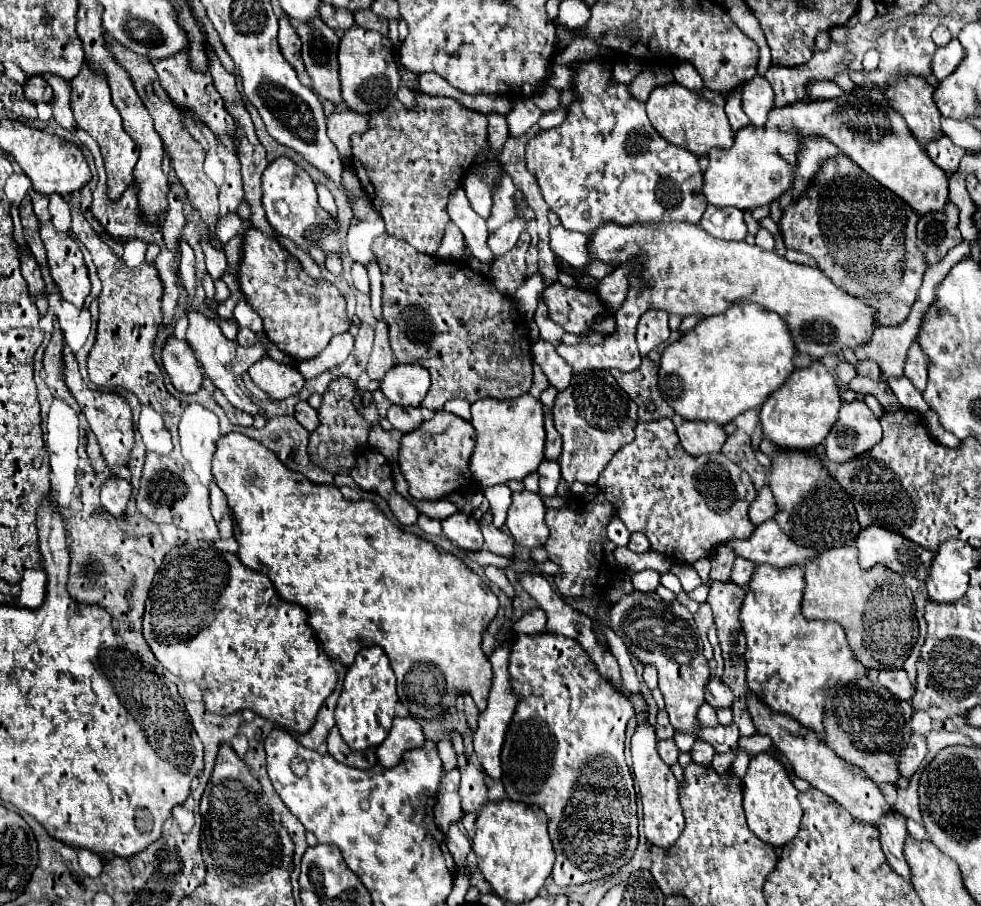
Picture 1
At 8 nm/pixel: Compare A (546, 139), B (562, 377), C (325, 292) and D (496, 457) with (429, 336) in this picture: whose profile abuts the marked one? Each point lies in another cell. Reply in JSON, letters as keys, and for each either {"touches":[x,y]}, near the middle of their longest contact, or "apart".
{"A":"apart","B":{"touches":[531,352]},"C":"apart","D":{"touches":[499,399]}}

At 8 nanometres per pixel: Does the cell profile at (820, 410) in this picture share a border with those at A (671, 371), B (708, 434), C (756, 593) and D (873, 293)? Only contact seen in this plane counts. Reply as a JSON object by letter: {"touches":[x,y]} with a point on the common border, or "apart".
{"A":{"touches":[776,390]},"B":"apart","C":"apart","D":"apart"}

